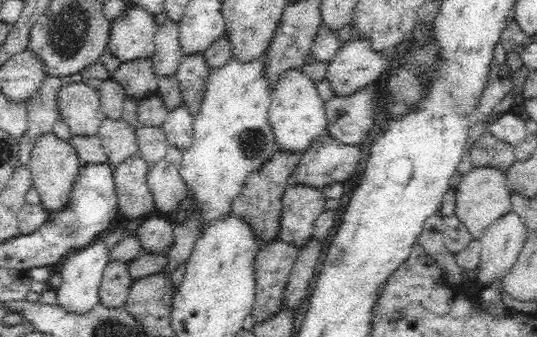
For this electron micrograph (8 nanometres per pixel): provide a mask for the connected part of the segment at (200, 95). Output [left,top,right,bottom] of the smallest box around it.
[175,53,212,116]

